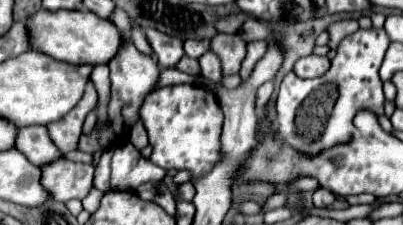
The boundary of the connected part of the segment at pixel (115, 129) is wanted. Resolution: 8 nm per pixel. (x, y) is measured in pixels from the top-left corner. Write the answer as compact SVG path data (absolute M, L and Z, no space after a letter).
M130 37L128 41L120 47L118 55L108 63L110 65L110 101L108 101L108 117L102 125L96 125L90 133L82 133L80 141L78 141L78 149L84 153L98 153L98 151L106 151L110 147L116 147L120 143L128 141L128 135L132 131L132 127L136 125L136 121L140 119L138 111L142 107L144 97L158 85L160 79L160 67L154 61L154 57L140 53Z

